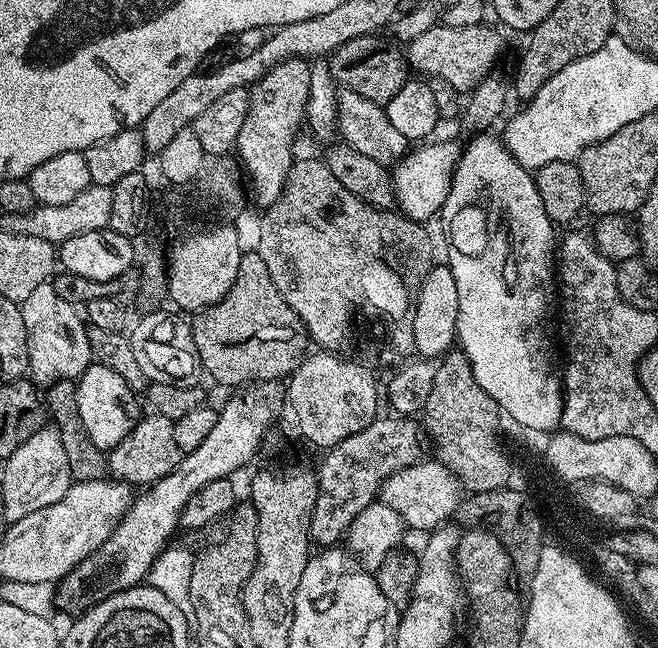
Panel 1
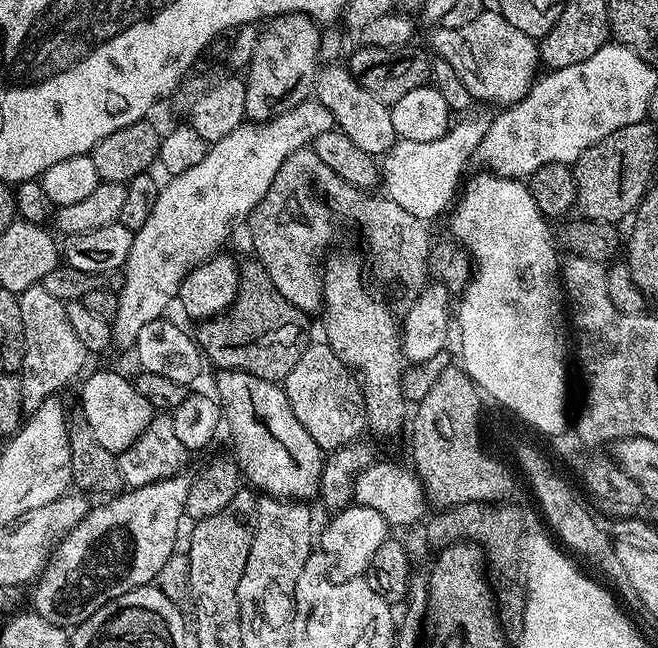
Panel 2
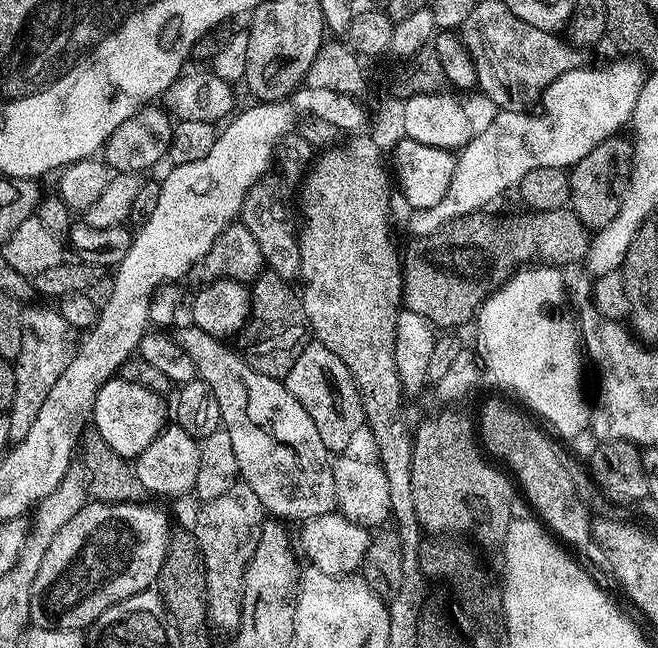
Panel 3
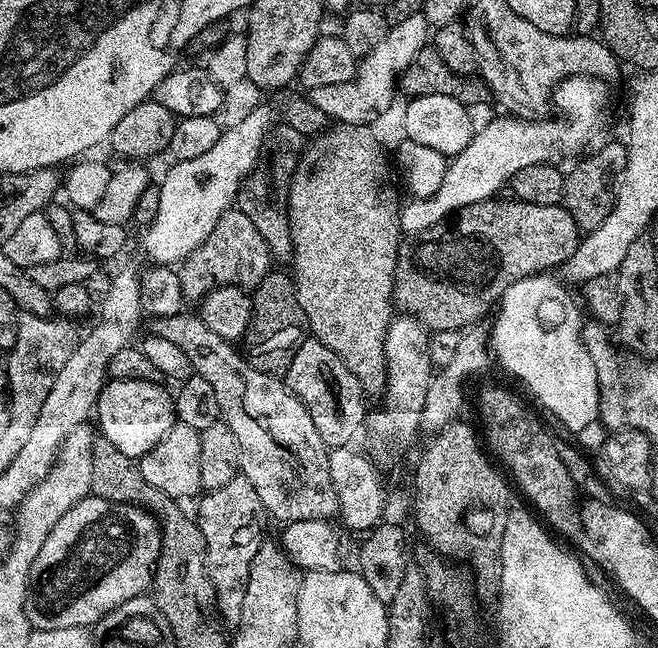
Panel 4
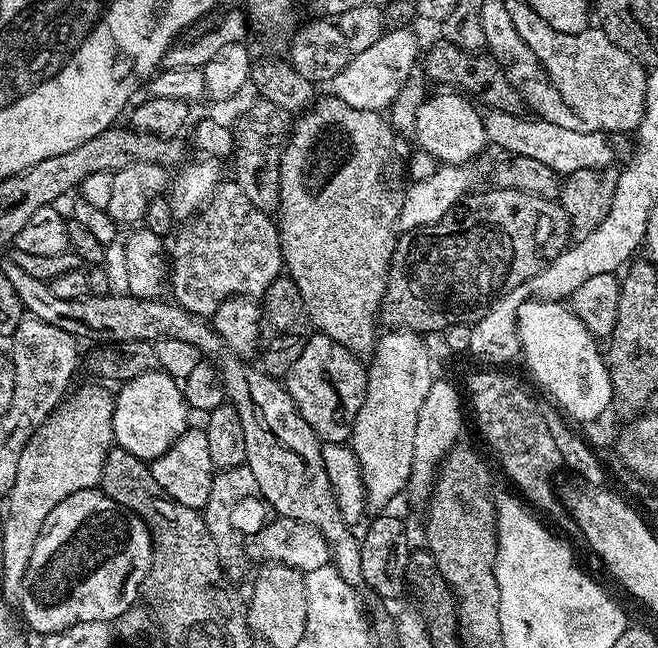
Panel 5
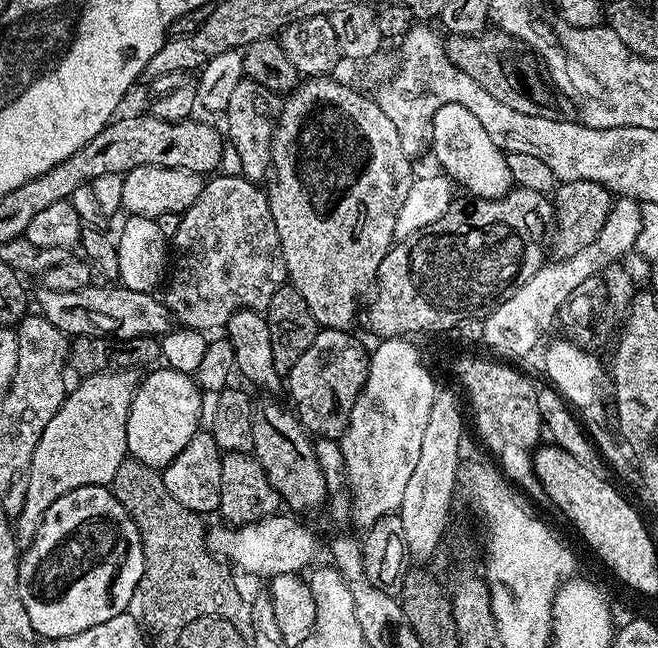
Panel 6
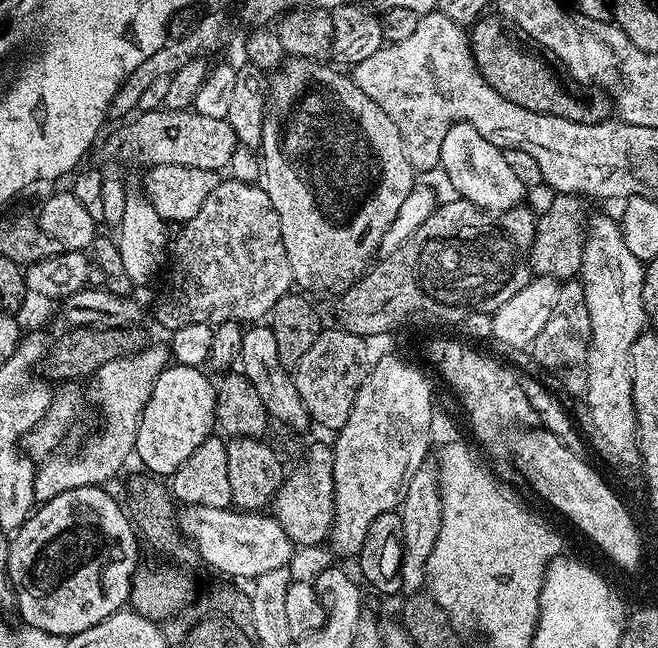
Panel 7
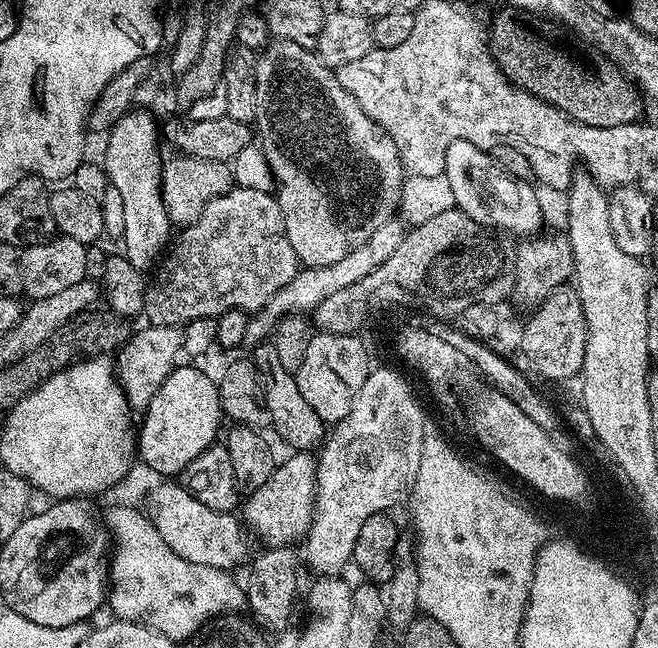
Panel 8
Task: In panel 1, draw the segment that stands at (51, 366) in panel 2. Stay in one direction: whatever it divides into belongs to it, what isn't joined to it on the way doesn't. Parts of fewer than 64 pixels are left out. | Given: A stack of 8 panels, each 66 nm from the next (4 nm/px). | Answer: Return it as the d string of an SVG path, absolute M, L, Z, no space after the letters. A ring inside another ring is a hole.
M50 282L35 288L19 306L22 310L22 322L26 322L30 350L28 376L31 383L47 386L59 380L79 380L89 364L93 363L88 338L89 327L81 309L75 304L65 302Z

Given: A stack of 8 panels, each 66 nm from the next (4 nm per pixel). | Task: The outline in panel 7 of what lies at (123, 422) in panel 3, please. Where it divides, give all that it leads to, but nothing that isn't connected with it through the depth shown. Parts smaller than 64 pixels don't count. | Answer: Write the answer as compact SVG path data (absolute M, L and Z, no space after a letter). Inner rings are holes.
M172 362L158 374L154 388L150 390L150 398L138 422L134 456L157 478L171 478L178 466L182 466L182 462L186 462L217 427L216 389L204 374L201 369Z

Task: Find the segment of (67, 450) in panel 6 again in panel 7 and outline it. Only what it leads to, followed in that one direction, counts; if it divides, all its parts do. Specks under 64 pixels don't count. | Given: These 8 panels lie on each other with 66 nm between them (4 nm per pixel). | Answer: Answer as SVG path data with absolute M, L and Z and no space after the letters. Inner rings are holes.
M149 343L148 347L129 356L119 356L106 366L96 371L91 377L92 400L100 411L100 429L89 438L81 450L80 456L72 456L69 460L59 460L59 455L53 454L43 461L36 469L34 478L34 494L37 501L43 502L78 486L107 485L111 476L120 472L120 467L129 459L133 459L136 450L136 435L140 415L148 399L150 390L158 374L170 363L170 348L167 343Z

